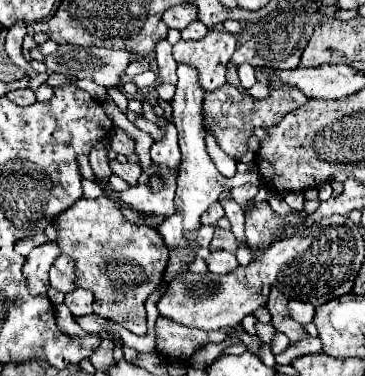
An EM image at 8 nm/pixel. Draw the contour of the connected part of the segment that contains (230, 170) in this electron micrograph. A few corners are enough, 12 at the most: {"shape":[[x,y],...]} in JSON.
{"shape":[[209,134],[207,152],[213,164],[225,178],[237,174],[237,164],[233,158],[225,156],[225,152],[215,146]]}

